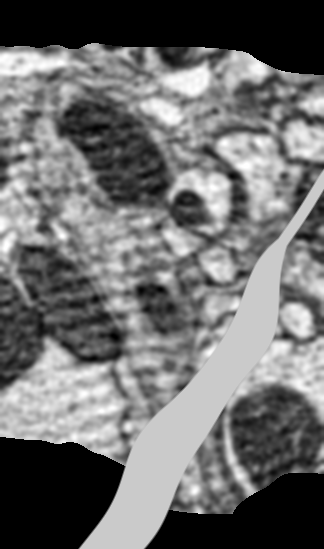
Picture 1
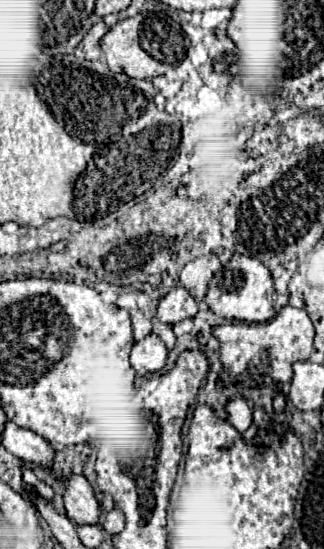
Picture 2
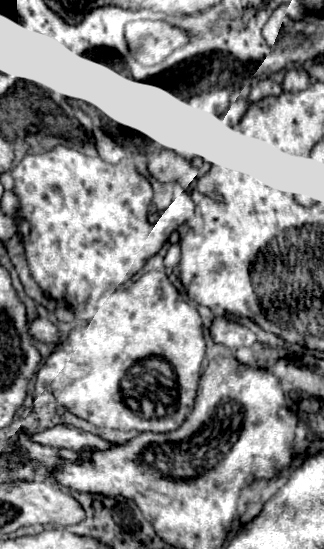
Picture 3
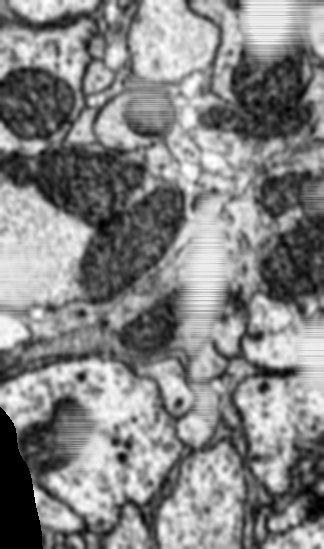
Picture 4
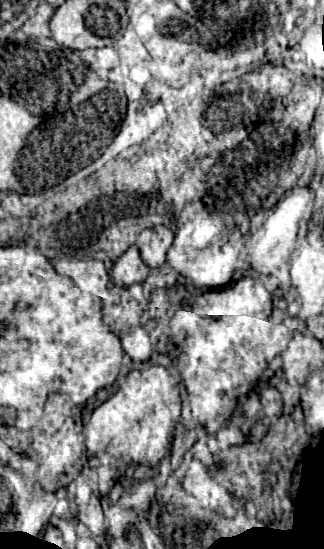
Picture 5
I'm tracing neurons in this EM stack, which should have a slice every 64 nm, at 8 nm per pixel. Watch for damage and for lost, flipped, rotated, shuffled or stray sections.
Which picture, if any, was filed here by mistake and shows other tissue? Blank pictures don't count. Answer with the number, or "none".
3

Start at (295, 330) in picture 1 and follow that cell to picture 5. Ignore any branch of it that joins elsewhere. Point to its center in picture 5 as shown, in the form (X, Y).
(137, 346)

